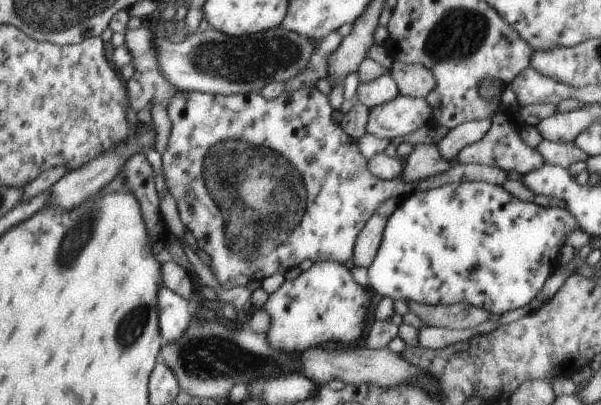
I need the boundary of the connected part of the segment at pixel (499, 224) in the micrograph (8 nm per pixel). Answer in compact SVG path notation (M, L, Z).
M471 180L444 184L430 190L414 191L400 199L398 208L387 218L379 251L372 265L368 267L369 286L384 297L394 300L411 300L420 304L442 305L446 308L453 304L468 304L484 309L488 313L500 316L509 311L528 305L541 292L546 281L560 265L561 248L564 246L566 234L579 226L574 217L566 210L552 207L542 207L536 203L524 203L513 197L506 189L489 182L472 182Z

